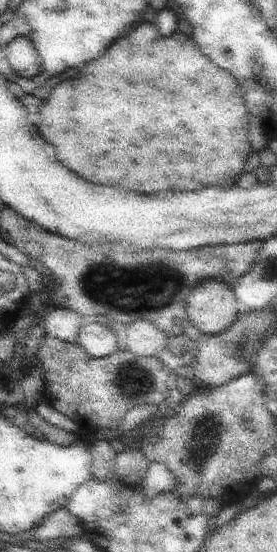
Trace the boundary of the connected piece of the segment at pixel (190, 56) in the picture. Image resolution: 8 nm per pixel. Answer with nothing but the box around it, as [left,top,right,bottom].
[37,22,253,194]

